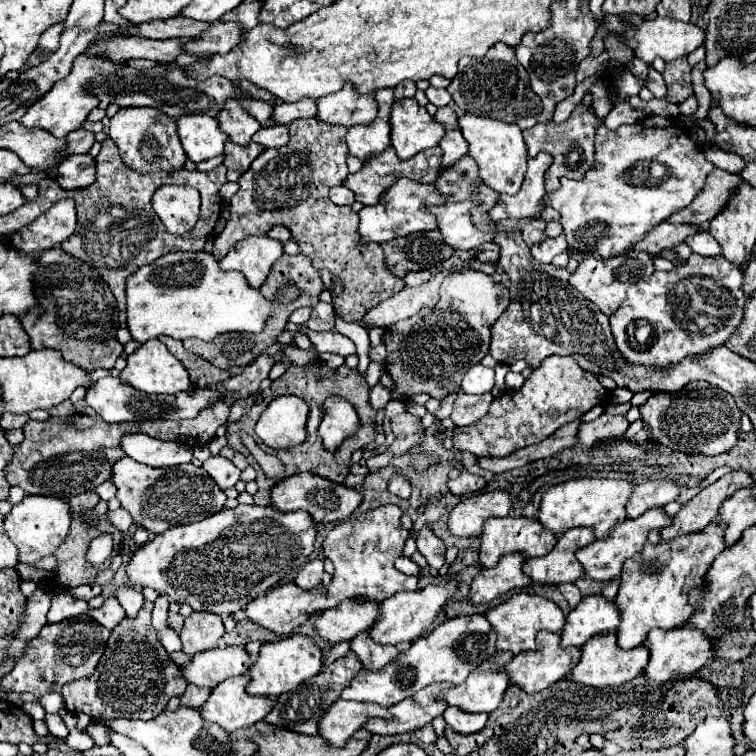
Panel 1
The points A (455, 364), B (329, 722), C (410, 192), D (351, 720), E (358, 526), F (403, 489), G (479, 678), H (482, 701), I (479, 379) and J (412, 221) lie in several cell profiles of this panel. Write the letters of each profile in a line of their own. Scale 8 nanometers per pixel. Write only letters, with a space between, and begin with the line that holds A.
A
B D
C J
E
F
G H
I

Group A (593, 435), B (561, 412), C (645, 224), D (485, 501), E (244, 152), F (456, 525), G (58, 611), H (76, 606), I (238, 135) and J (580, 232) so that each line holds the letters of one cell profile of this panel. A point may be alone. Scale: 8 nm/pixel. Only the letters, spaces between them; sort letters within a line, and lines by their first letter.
A
B
C J
D F
E
G H
I

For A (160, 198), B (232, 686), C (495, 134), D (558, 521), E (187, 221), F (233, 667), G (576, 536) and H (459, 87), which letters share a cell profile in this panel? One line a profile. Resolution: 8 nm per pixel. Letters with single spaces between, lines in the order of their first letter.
A E
B
C
D
F
G
H

